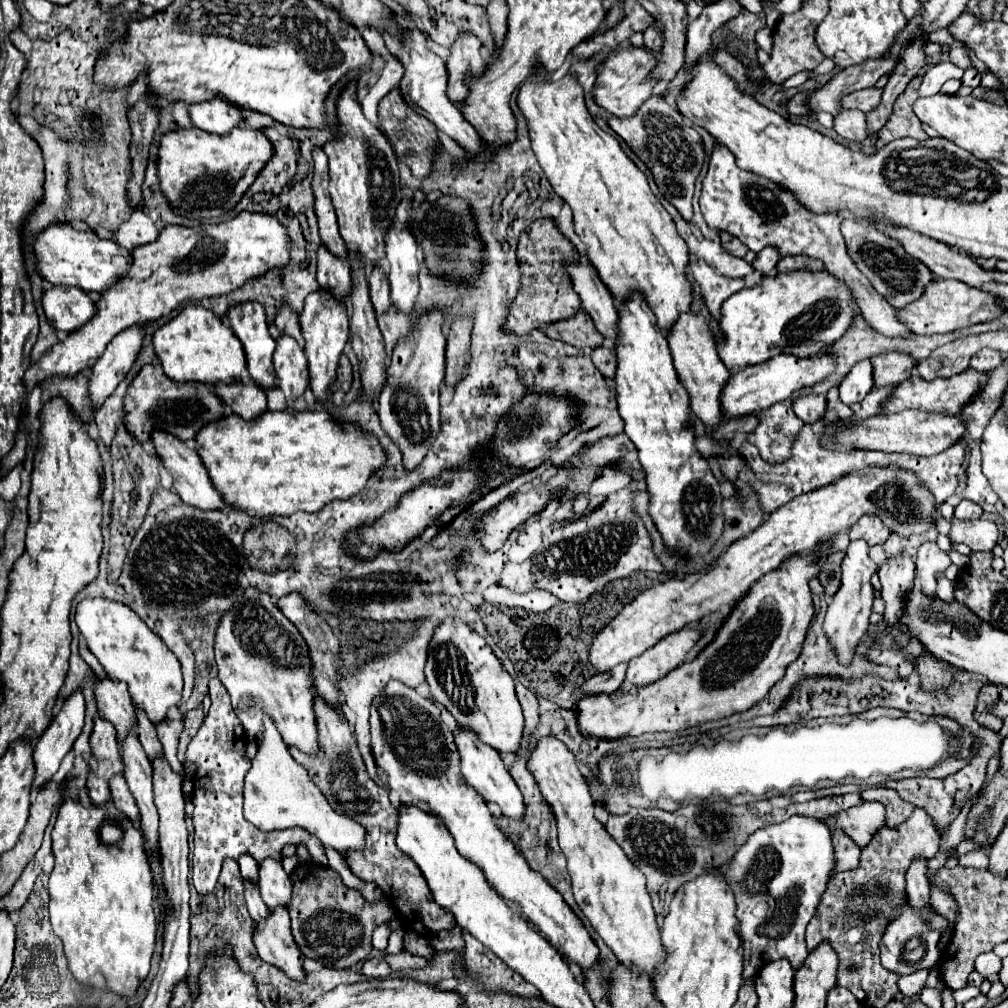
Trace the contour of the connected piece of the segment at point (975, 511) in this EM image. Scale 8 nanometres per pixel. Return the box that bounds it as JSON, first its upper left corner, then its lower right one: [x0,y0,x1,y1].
[954,500,984,520]

